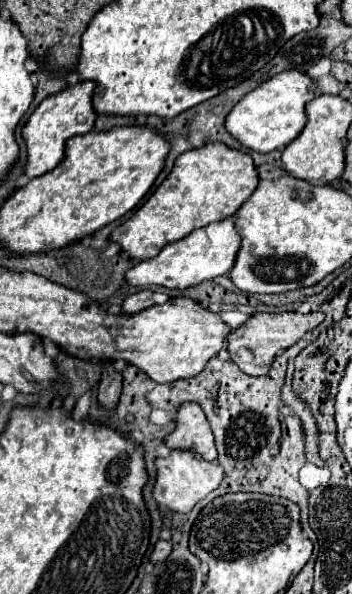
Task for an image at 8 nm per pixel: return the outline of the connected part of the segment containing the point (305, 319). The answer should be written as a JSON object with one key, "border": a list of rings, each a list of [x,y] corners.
{"border":[[[257,313],[253,315],[247,323],[243,323],[239,329],[235,329],[229,339],[227,339],[227,351],[237,363],[237,367],[249,375],[265,375],[269,367],[273,365],[273,359],[277,357],[279,351],[289,349],[295,345],[307,331],[313,331],[317,325],[321,325],[325,319],[325,313]]]}

